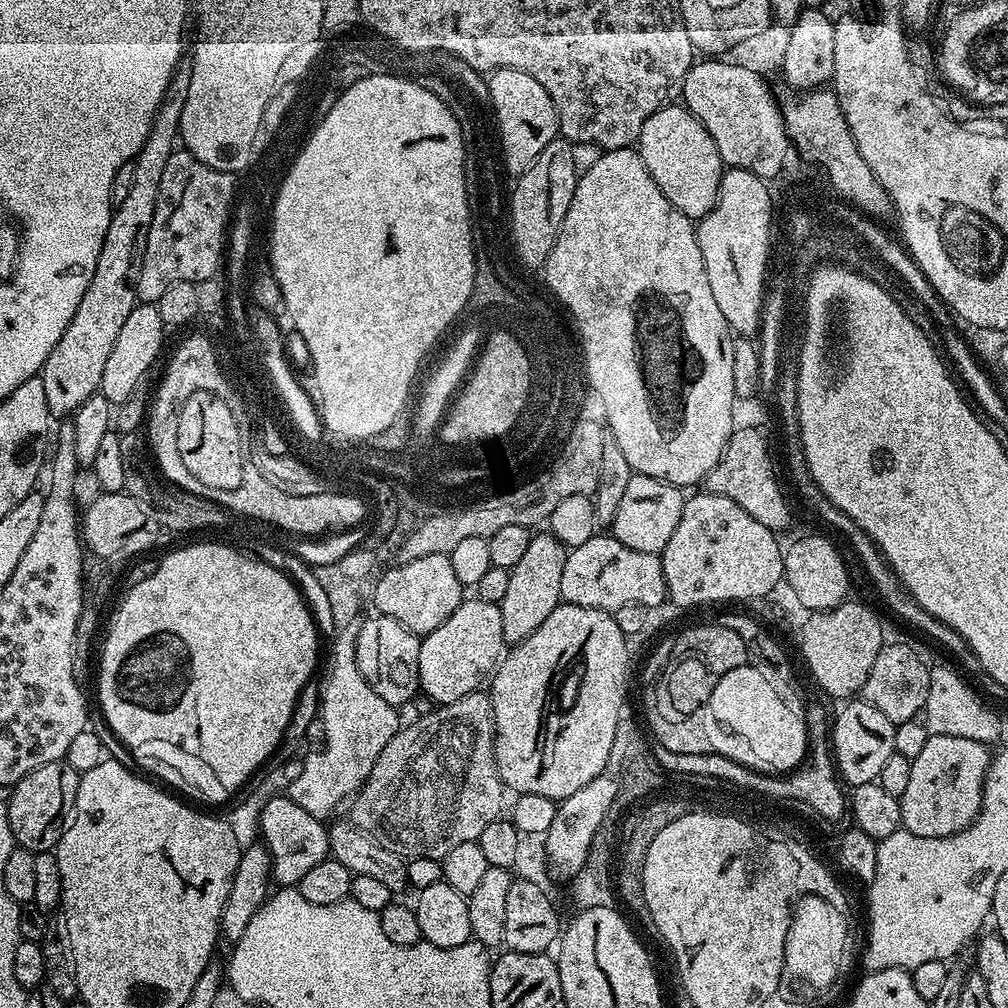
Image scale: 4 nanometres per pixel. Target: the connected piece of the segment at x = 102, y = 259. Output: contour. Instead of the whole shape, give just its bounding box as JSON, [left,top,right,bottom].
[42,62,191,417]

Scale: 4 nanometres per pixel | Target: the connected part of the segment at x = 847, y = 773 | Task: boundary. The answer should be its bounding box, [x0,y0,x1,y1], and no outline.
[830,698,896,785]

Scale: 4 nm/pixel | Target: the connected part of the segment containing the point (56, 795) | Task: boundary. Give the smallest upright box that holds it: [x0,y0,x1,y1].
[8,759,81,852]

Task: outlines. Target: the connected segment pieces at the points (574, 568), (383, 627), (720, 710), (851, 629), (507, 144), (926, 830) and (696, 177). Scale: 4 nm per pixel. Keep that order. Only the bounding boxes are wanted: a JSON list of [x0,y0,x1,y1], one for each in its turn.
[[560,534,667,614],[356,614,421,706],[710,667,808,774],[799,602,886,698],[486,68,557,178],[899,735,992,838],[638,106,722,222]]

